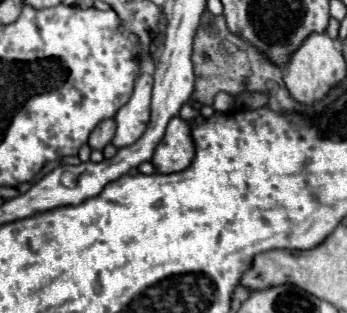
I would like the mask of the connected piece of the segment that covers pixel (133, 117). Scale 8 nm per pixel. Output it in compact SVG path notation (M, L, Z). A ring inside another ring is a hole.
M140 74L136 78L132 98L128 100L128 104L124 104L116 112L114 120L116 120L118 128L116 128L116 136L112 140L112 144L116 148L124 148L124 146L134 144L144 134L144 130L148 128L152 82L154 82L154 78L150 74Z

